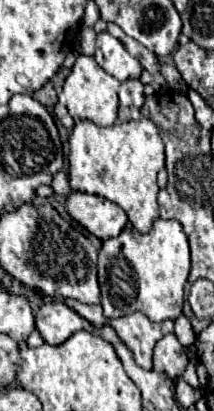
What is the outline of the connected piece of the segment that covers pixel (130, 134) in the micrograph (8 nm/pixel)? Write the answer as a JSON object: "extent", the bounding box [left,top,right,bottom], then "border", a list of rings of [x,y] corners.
{"extent":[68,118,164,230],"border":[[[148,118],[112,126],[78,120],[68,136],[68,180],[72,190],[98,194],[116,202],[136,230],[150,230],[158,218],[156,174],[164,168],[164,142],[156,124]]]}

